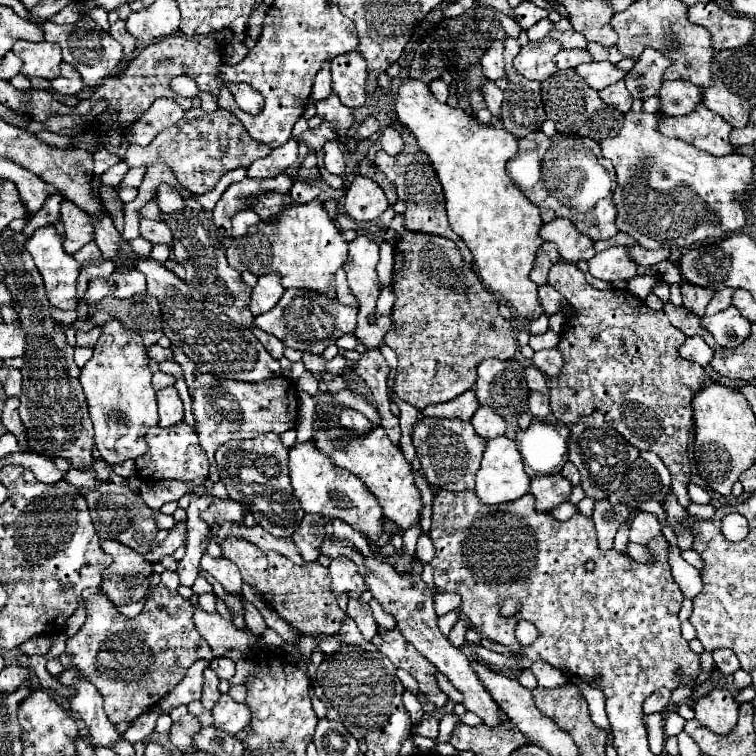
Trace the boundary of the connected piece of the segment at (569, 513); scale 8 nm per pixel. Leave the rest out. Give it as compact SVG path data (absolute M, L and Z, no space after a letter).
M565 502L565 504L557 506L557 508L551 512L551 516L553 516L553 518L557 518L557 520L569 520L569 518L573 518L577 512L579 512L579 510L577 510L577 506L575 506L575 504Z

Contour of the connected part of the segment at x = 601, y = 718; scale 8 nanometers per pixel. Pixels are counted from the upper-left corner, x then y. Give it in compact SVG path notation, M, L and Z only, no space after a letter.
M575 678L573 684L577 684L577 688L581 690L583 698L585 698L587 704L589 704L589 714L591 714L593 724L595 724L597 728L605 730L607 734L611 734L611 730L609 730L609 720L607 720L607 714L605 714L605 696L603 696L603 692L601 692L599 688L593 688L591 684L587 684L587 682L581 680L581 678Z

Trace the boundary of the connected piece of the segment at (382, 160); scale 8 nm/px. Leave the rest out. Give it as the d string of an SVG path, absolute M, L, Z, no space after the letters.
M393 126L393 128L401 132L403 150L401 150L401 154L395 154L395 156L385 154L383 149L379 150L377 156L375 156L375 166L389 178L389 182L397 188L399 200L405 202L405 206L407 206L407 210L405 210L405 228L413 230L413 232L427 232L427 234L437 234L437 236L445 236L445 238L453 240L457 244L457 248L461 250L463 260L471 264L473 256L471 256L469 248L451 230L451 226L447 222L445 194L441 190L441 184L437 182L437 174L433 170L433 164L429 162L429 158L425 158L423 150L417 146L417 138L413 138L413 132L407 126Z

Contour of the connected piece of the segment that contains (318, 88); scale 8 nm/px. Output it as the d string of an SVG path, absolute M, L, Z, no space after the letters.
M325 62L325 66L321 66L321 70L317 72L315 84L313 84L313 102L319 102L323 98L327 98L331 94L331 62Z

